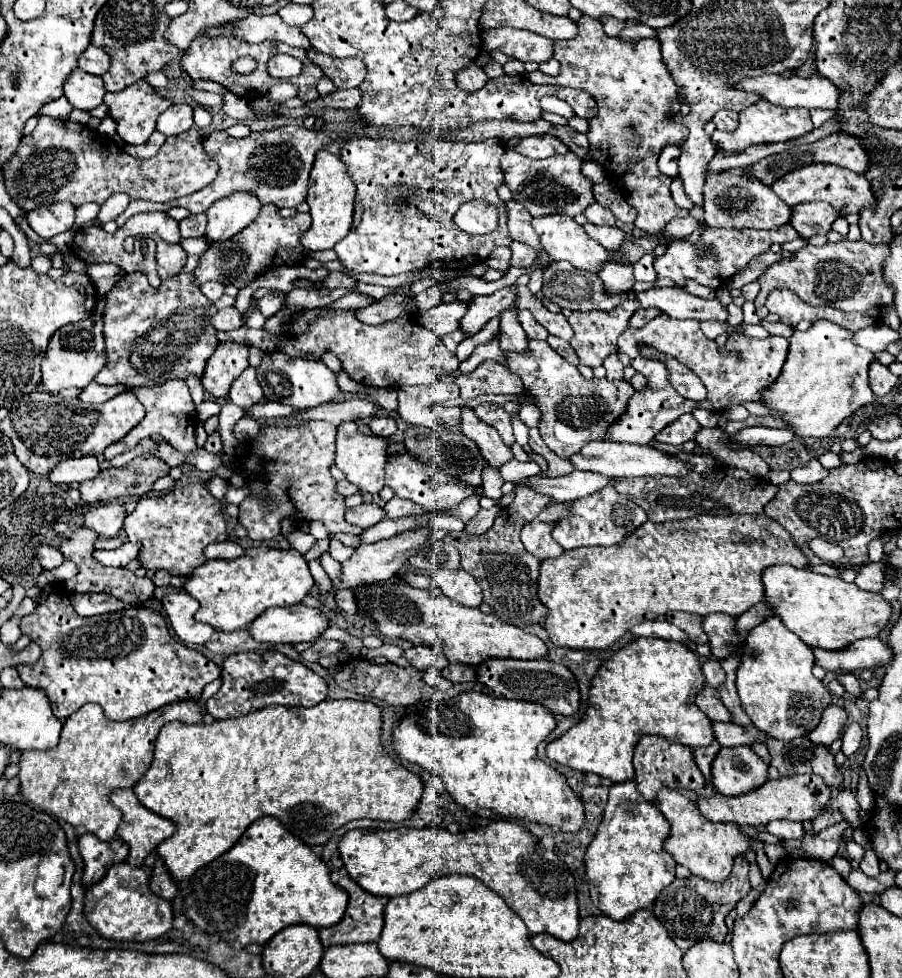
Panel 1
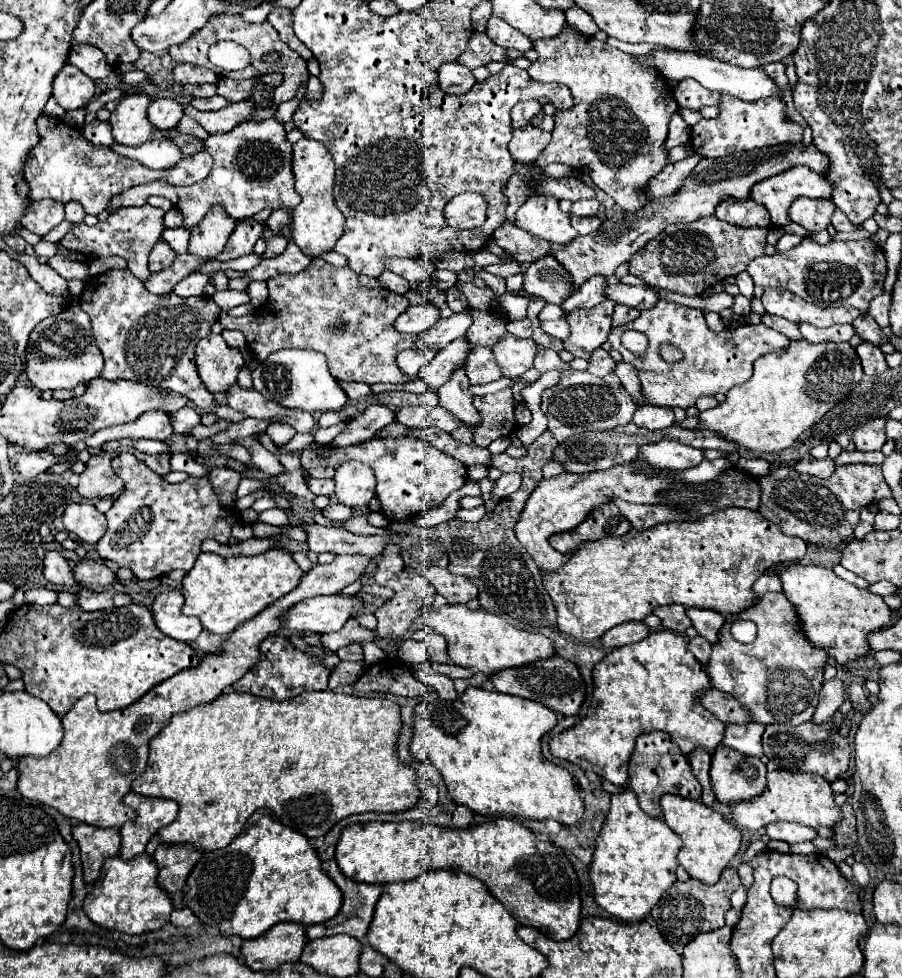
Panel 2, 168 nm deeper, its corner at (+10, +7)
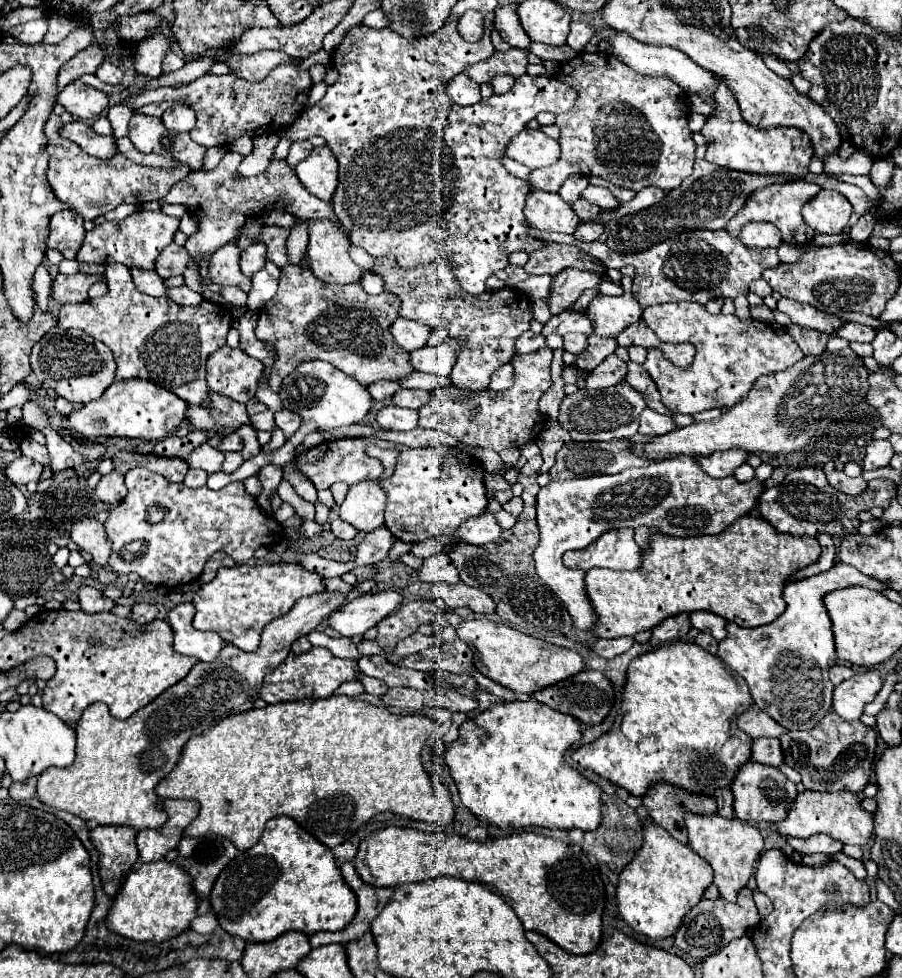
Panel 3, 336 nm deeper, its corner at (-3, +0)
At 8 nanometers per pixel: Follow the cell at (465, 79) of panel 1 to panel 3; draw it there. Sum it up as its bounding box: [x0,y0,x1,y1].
[447,73,481,105]

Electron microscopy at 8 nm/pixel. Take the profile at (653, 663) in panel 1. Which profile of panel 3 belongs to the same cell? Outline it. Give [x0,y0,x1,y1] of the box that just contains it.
[571,641,751,795]

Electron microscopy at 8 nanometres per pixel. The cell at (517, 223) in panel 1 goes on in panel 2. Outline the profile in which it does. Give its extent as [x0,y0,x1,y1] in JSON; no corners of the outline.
[492,222,552,264]

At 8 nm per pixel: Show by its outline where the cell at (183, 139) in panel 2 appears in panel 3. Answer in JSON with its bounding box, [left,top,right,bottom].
[129,113,207,171]

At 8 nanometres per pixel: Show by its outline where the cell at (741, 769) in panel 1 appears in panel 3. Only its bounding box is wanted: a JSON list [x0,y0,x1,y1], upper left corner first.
[731,761,797,823]

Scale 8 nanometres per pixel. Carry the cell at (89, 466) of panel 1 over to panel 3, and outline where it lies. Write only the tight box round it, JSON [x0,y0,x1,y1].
[5,455,43,485]

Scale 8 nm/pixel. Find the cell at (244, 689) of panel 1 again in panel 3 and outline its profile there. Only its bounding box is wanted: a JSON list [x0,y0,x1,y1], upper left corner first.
[259,647,357,703]

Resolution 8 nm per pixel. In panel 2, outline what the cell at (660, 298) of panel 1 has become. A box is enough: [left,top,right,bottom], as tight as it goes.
[604,284,658,310]

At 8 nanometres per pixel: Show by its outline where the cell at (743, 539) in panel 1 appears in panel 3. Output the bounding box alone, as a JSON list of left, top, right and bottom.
[585,515,821,639]

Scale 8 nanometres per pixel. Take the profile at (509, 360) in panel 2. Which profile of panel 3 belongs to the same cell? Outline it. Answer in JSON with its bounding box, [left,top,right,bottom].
[419,347,553,451]

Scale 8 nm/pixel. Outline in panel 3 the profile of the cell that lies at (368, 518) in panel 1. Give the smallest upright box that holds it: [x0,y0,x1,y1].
[331,517,359,541]

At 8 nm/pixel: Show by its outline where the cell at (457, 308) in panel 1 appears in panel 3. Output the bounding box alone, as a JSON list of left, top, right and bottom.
[391,317,431,351]

